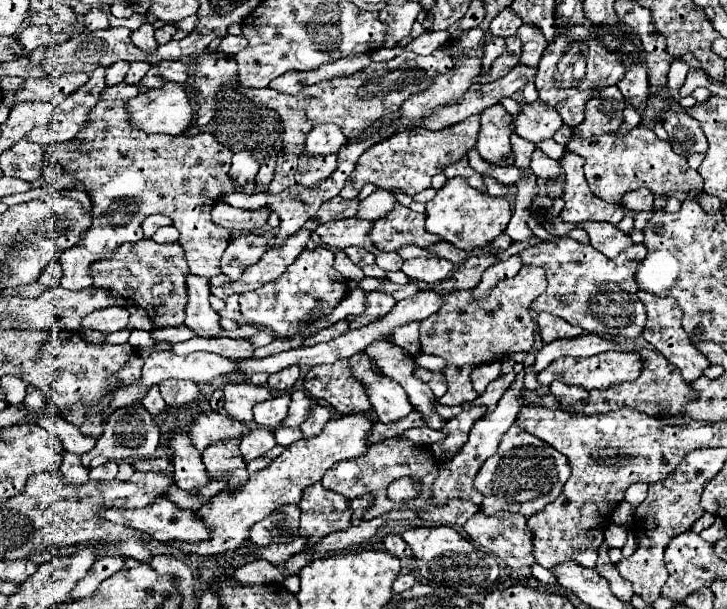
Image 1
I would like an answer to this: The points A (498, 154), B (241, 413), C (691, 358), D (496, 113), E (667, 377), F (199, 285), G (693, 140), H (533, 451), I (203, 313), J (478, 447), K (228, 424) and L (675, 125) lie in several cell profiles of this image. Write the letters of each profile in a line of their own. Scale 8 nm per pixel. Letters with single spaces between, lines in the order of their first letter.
A D
B
C
E
F I
G L
H
J
K

